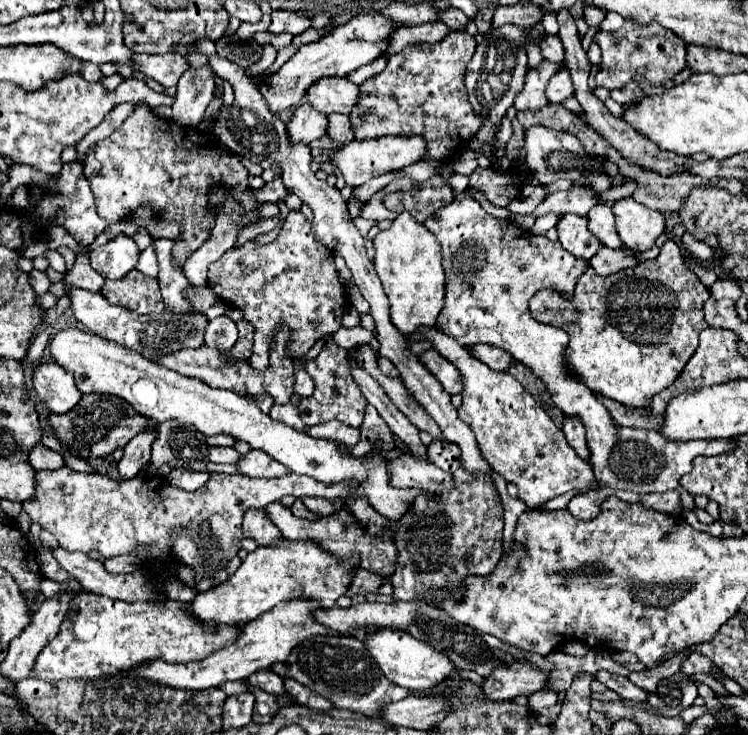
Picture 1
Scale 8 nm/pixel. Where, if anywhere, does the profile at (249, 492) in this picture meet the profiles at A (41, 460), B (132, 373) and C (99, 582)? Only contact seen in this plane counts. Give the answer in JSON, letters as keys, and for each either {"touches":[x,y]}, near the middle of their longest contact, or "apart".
{"A":{"touches":[51,469]},"B":{"touches":[326,484]},"C":{"touches":[72,550]}}

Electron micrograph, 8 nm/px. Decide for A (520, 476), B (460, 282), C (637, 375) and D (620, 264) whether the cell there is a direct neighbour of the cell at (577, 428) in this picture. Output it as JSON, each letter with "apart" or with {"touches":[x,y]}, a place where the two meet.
{"A":{"touches":[573,448]},"B":{"touches":[584,435]},"C":"apart","D":"apart"}

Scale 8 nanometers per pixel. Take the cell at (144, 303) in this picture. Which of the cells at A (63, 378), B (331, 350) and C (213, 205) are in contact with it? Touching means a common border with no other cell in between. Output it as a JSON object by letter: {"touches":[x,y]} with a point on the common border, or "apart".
{"A":"apart","B":"apart","C":"apart"}

